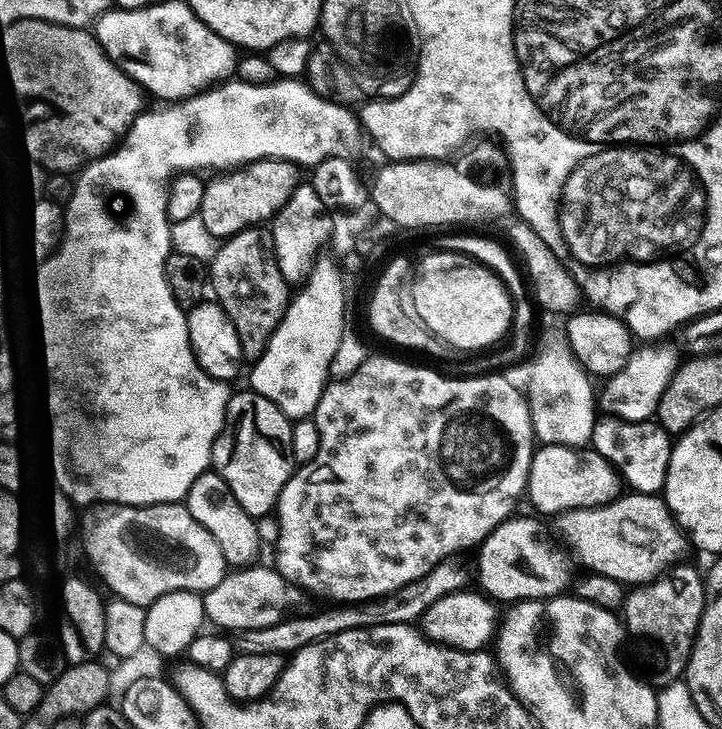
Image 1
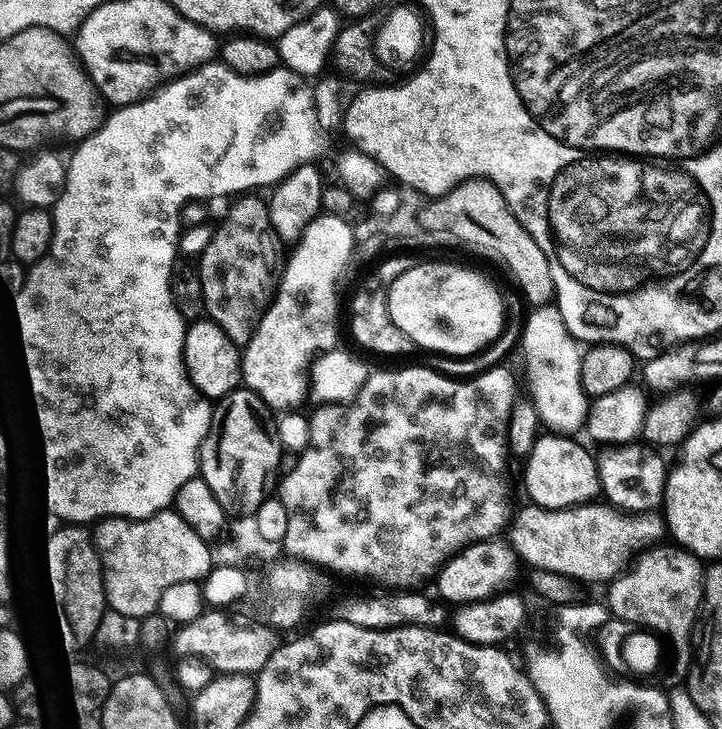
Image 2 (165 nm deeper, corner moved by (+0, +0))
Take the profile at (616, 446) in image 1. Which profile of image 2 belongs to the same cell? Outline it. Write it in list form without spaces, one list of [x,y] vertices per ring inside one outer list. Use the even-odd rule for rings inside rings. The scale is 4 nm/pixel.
[[[623,442],[605,447],[603,451],[598,456],[600,490],[607,503],[621,512],[650,512],[663,505],[669,469],[666,464],[664,468],[664,460],[655,447],[644,442]]]

